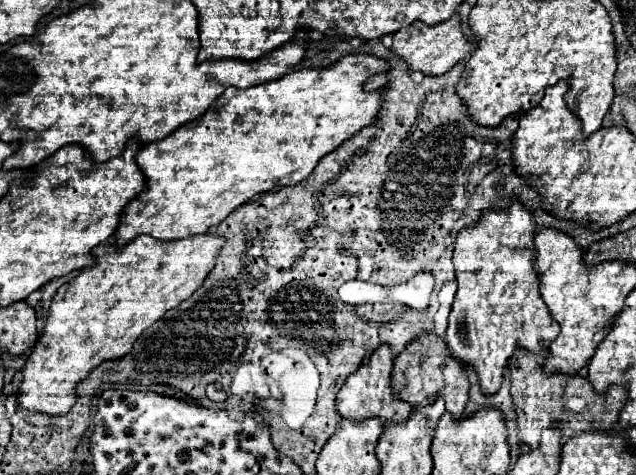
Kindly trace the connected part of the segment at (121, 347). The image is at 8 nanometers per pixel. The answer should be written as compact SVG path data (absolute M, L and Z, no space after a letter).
M204 233L178 241L158 241L150 235L142 235L122 249L116 249L114 245L94 247L92 257L96 259L96 263L82 269L70 283L64 283L52 299L42 337L36 341L32 353L26 359L26 365L20 371L22 379L16 391L18 405L42 415L66 415L78 395L76 385L84 381L92 369L96 369L104 361L116 361L130 353L134 341L142 335L142 331L158 321L168 309L188 299L204 283L206 275L214 269L222 243L222 237Z

